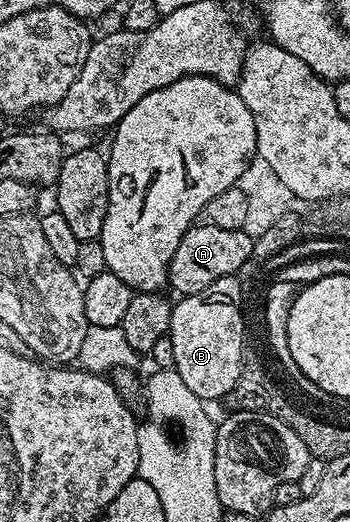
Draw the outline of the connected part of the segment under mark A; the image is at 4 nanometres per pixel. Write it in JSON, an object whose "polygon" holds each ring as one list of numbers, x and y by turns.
{"polygon":[[200,223,194,225,178,241,178,249,174,249,174,257,170,261,167,286,177,291,177,296,202,293,206,285,214,285,227,275,236,275,245,261,252,258,253,236,247,230,214,229,214,225]]}

